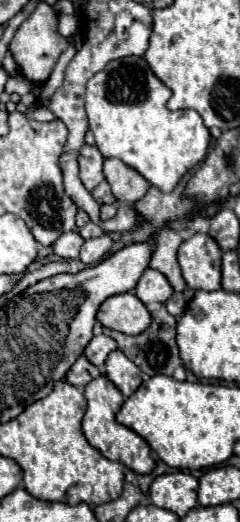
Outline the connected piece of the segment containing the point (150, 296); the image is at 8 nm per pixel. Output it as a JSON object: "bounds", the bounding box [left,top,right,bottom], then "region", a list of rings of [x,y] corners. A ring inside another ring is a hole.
{"bounds":[134,268,172,304],"region":[[[146,268],[142,278],[138,280],[136,288],[134,288],[134,294],[144,302],[144,304],[152,304],[152,302],[160,302],[164,304],[170,296],[172,296],[172,286],[168,284],[166,276],[158,270],[152,270],[152,268]]]}

